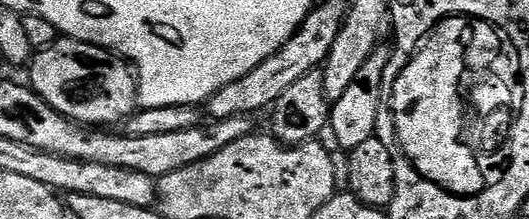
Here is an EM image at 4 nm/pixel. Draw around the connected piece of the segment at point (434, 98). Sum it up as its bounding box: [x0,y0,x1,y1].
[391,23,496,193]

